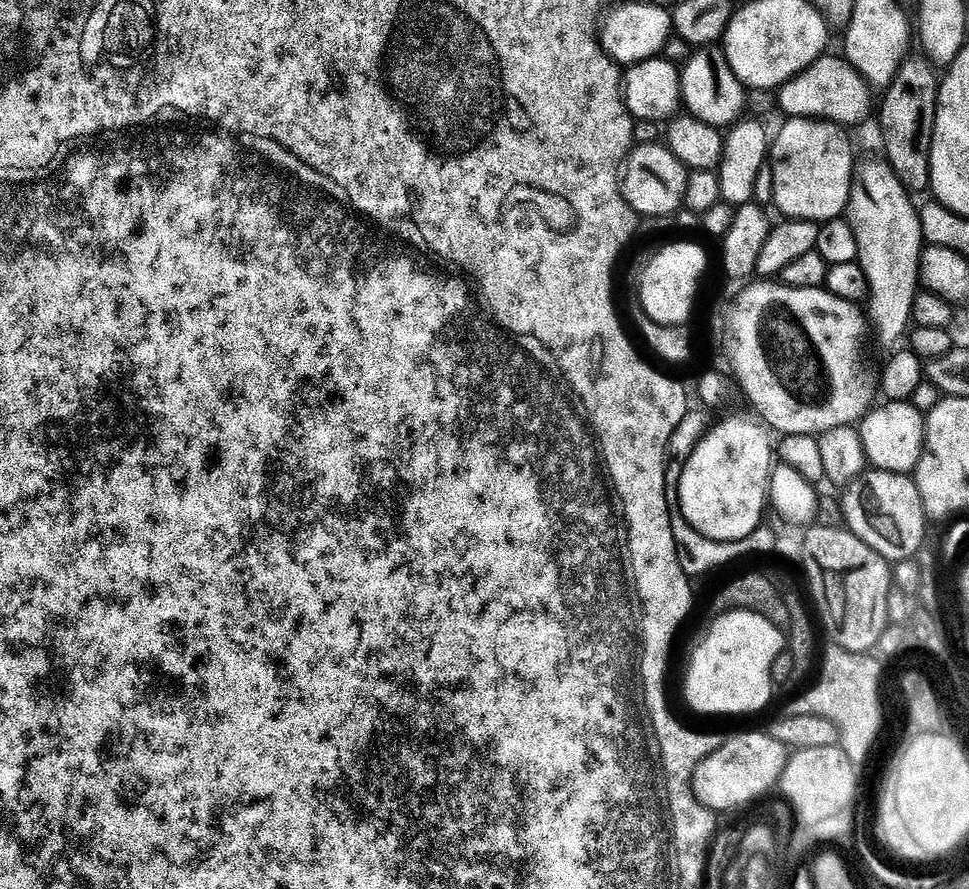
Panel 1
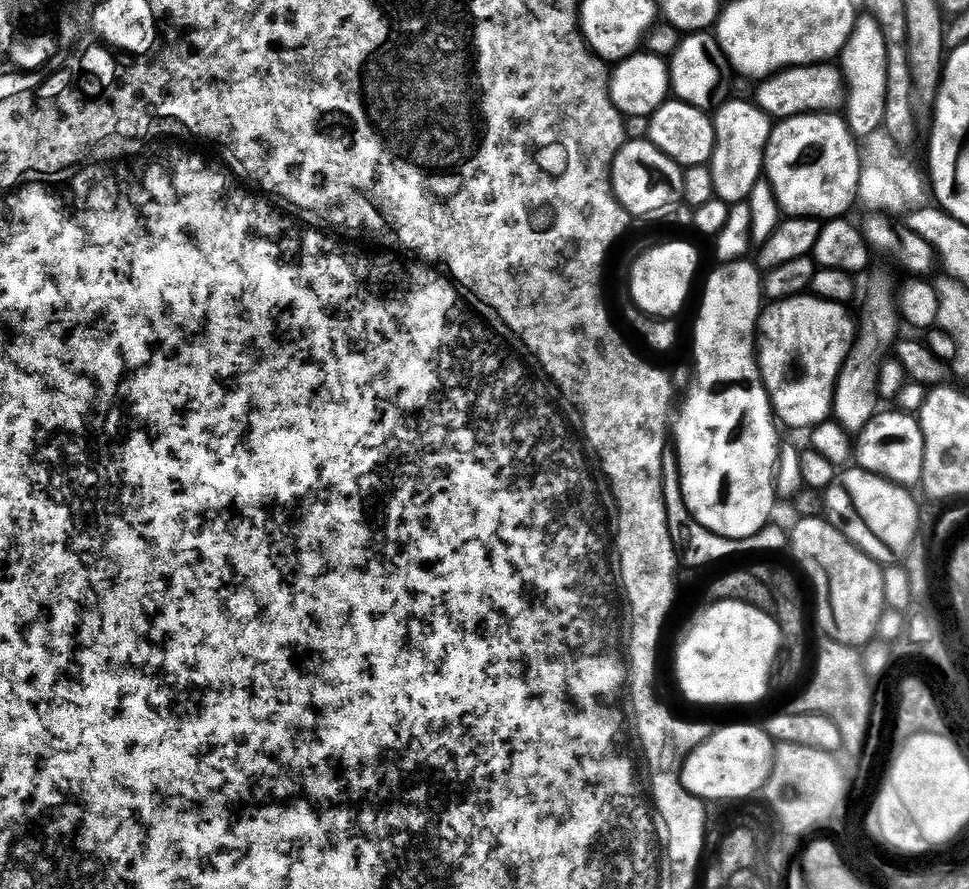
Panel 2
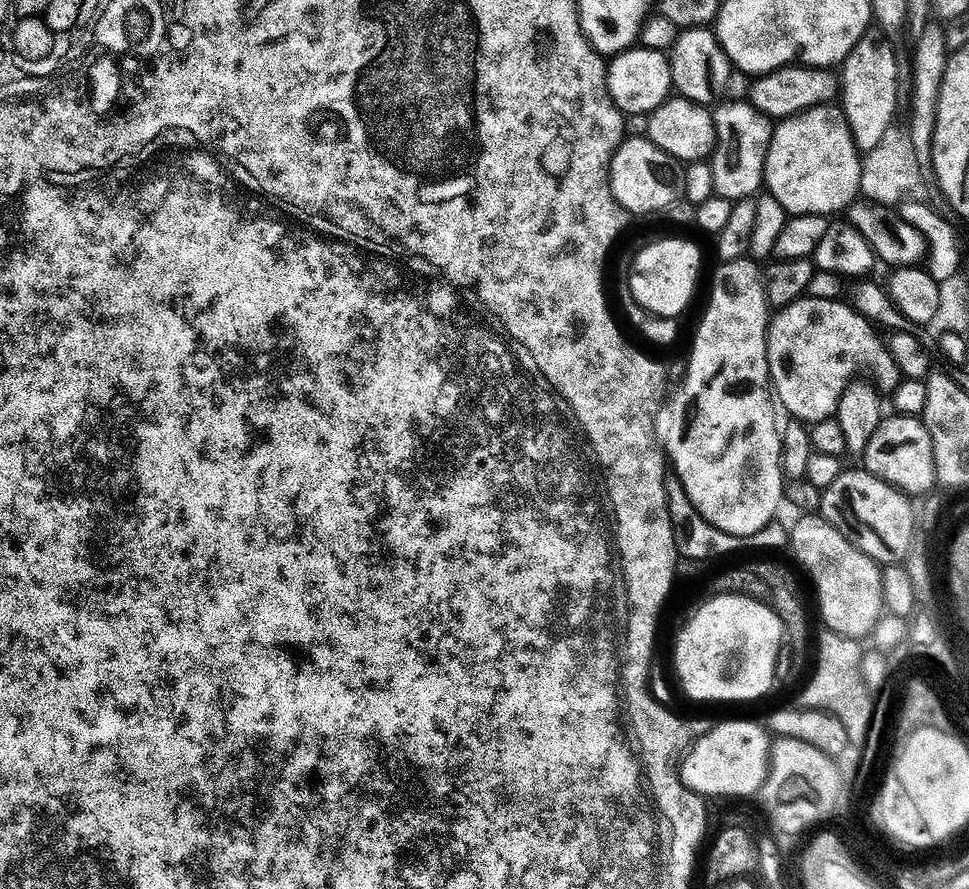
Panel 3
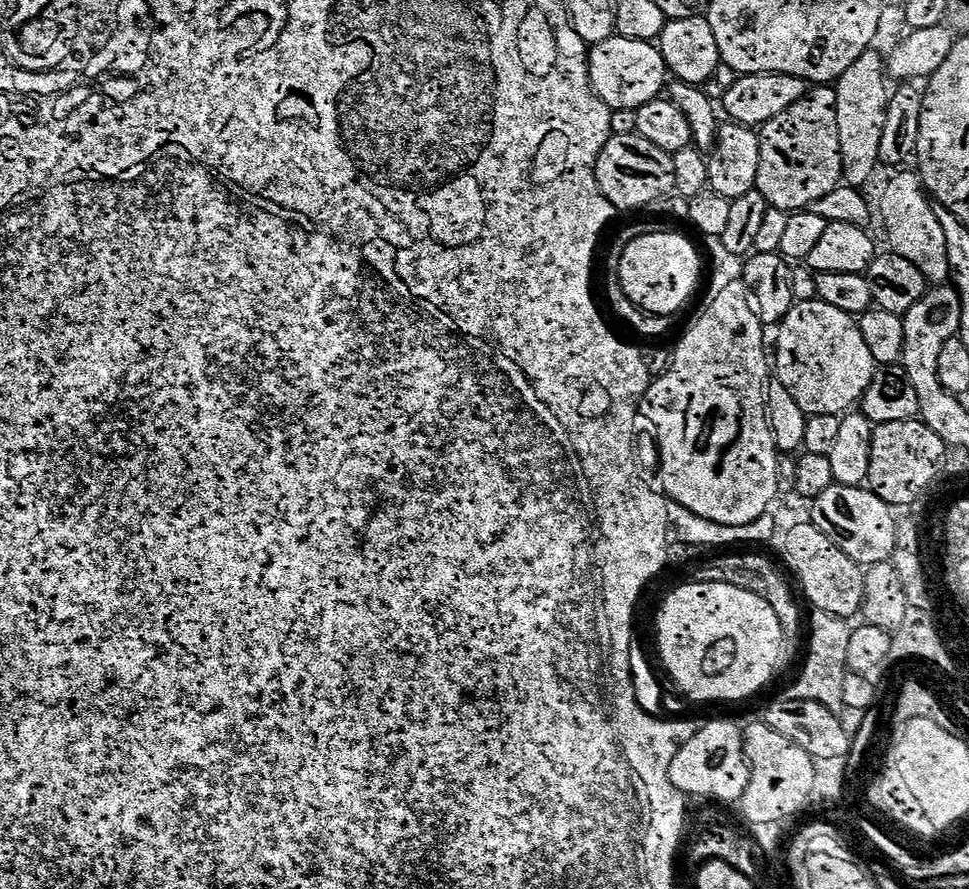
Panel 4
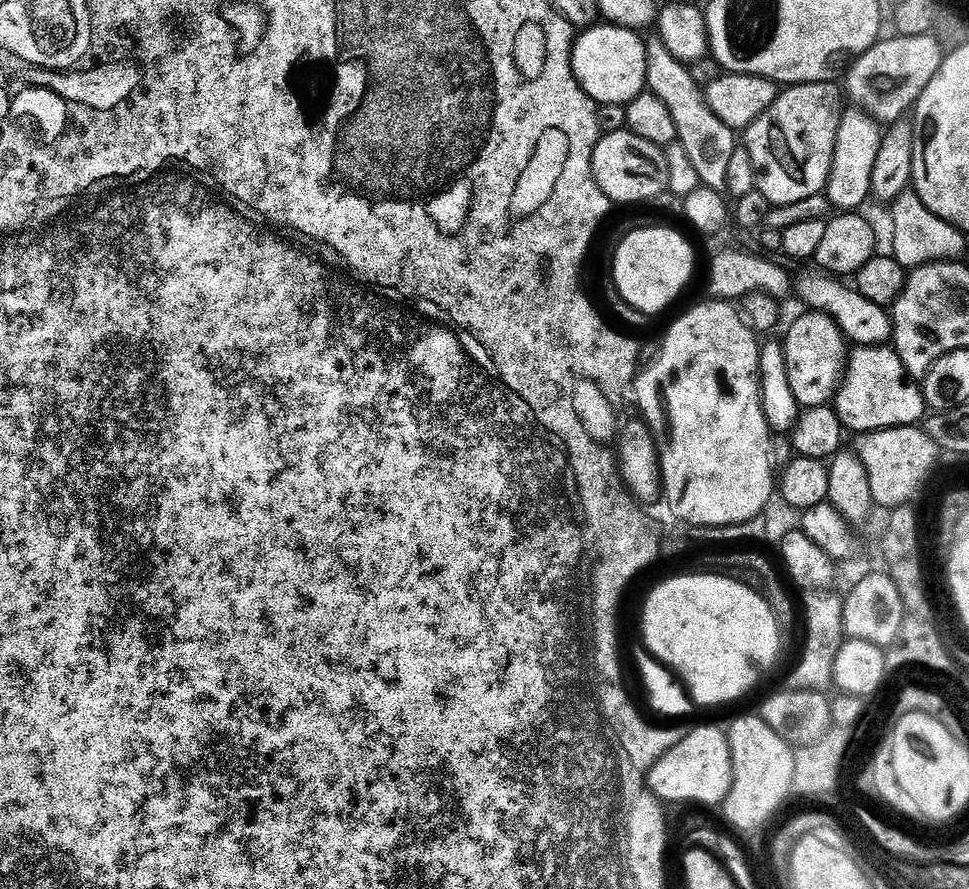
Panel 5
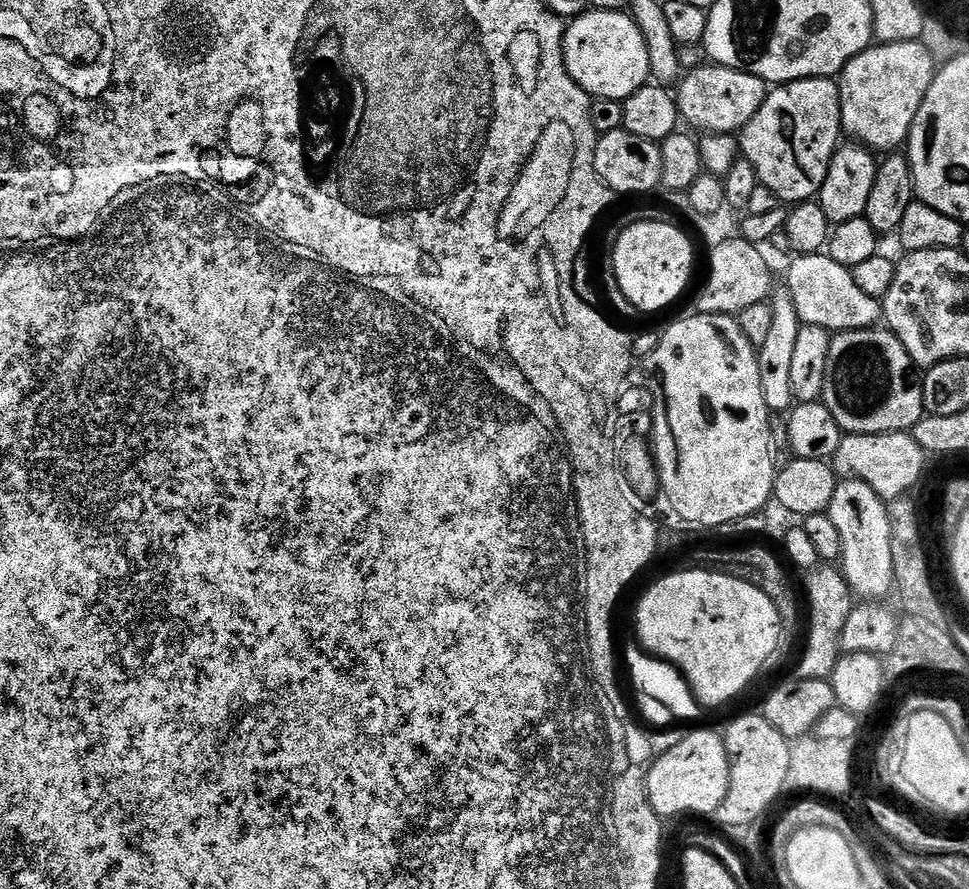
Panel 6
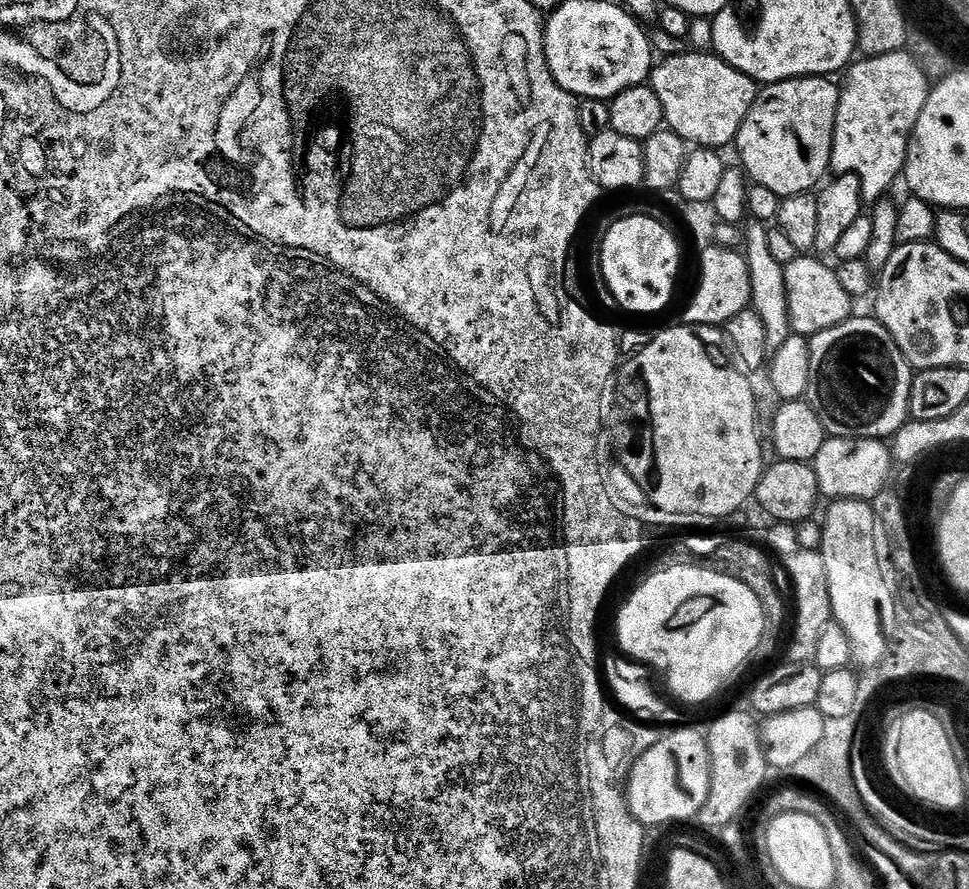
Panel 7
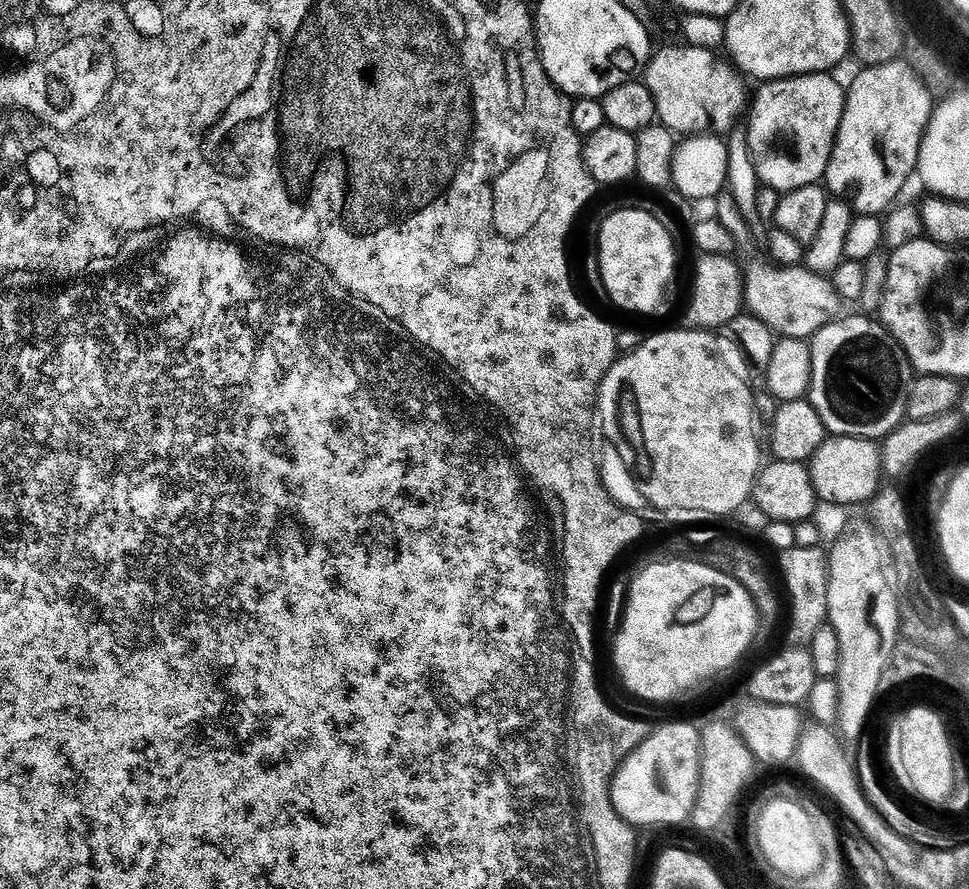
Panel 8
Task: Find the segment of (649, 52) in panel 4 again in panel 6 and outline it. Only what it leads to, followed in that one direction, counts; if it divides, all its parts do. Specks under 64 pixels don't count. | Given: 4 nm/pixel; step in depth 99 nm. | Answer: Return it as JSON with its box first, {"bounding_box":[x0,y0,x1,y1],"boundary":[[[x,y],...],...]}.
{"bounding_box":[564,10,652,102],"boundary":[[[588,10],[575,17],[567,25],[564,33],[564,68],[574,78],[574,82],[589,97],[601,96],[604,100],[623,102],[630,94],[634,94],[645,84],[649,83],[652,75],[650,54],[643,36],[639,32],[631,15],[627,11]]]}

